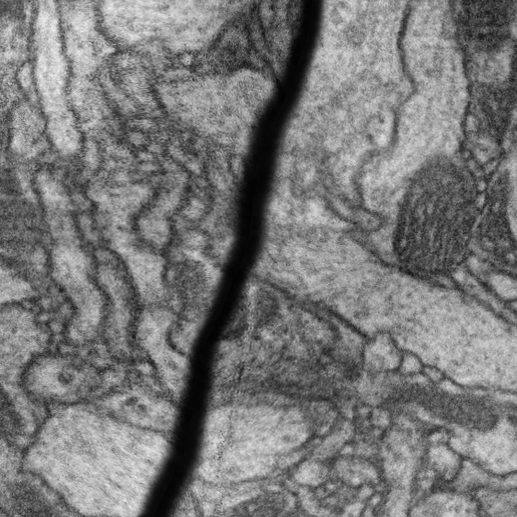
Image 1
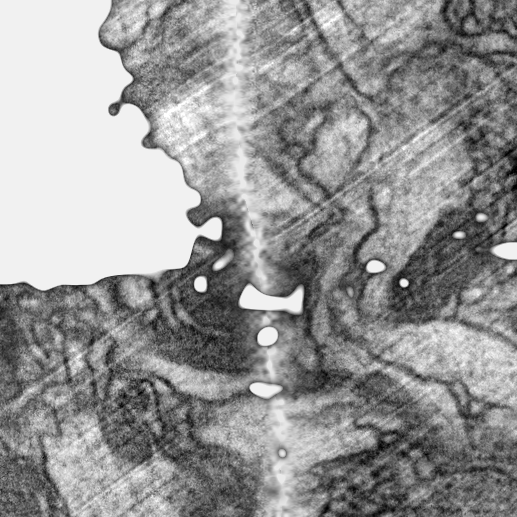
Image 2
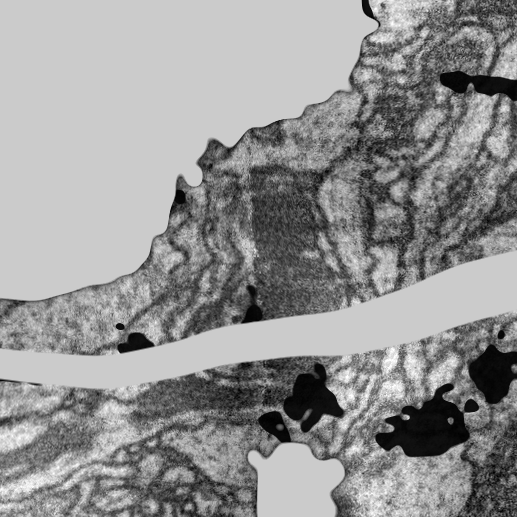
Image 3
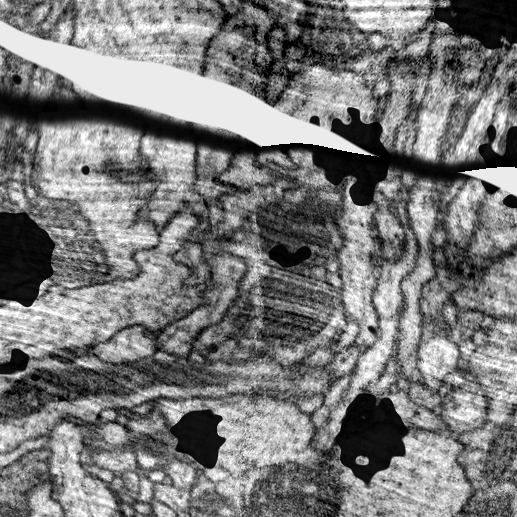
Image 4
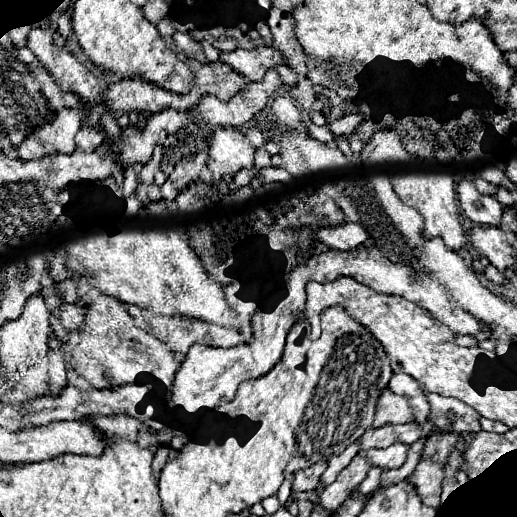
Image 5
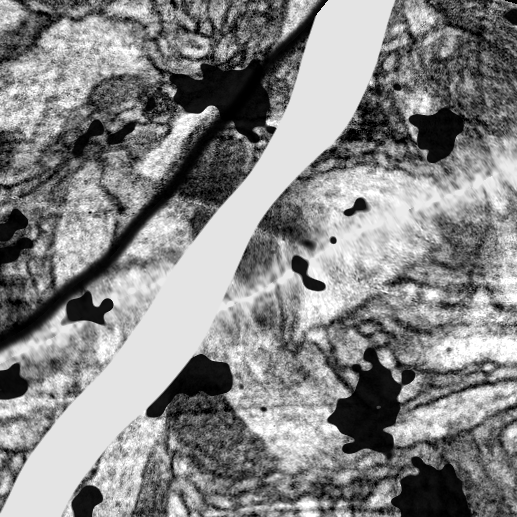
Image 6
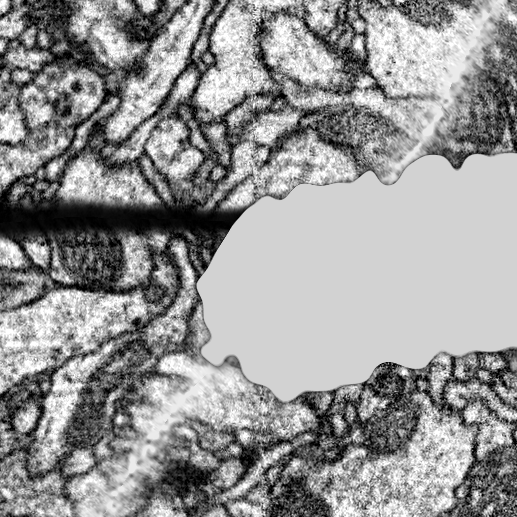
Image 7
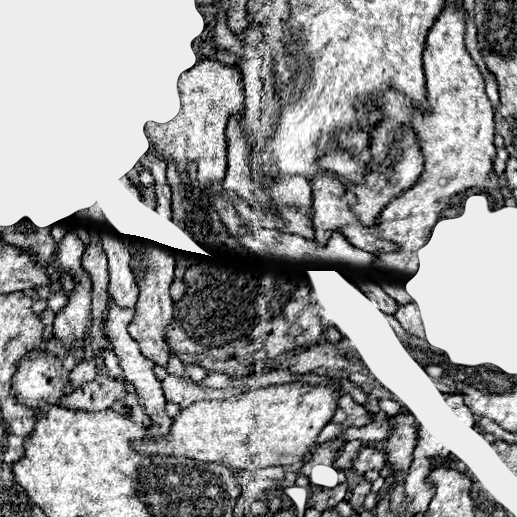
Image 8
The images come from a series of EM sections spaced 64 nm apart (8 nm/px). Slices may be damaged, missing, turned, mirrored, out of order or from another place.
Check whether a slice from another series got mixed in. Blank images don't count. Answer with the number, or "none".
none

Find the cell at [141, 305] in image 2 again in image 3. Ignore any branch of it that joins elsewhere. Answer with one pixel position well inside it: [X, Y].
[385, 278]

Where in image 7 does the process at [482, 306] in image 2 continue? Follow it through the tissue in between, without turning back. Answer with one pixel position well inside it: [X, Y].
[0, 250]

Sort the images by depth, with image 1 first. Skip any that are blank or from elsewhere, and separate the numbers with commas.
1, 8, 4, 3, 5, 2, 7, 6

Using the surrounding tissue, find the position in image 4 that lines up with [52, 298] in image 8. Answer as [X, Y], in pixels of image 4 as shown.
[464, 325]

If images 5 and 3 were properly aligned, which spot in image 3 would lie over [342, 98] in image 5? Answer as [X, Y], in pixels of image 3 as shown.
[370, 450]

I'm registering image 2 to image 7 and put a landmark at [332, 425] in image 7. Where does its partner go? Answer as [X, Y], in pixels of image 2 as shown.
[188, 439]

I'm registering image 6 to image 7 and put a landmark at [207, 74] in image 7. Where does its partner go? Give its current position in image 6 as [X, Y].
[473, 364]

